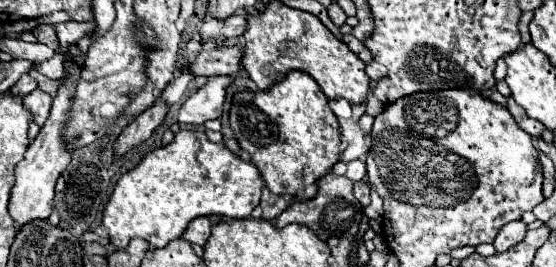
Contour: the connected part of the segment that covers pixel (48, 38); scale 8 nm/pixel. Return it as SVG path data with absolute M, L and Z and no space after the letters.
M39 25L39 27L33 31L33 35L37 37L39 43L43 43L43 45L51 47L53 51L57 51L57 47L59 47L59 39L57 39L53 27L49 27L49 25Z

